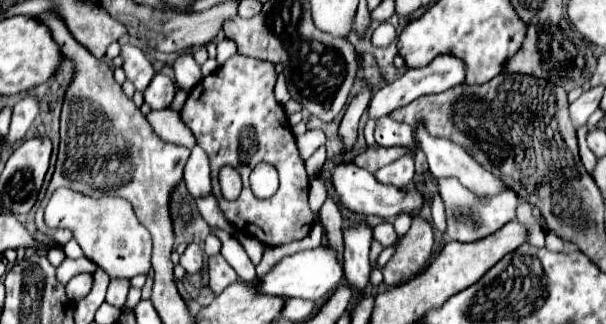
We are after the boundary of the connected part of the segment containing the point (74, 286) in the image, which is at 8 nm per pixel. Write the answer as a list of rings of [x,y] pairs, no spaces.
[[[81,272],[81,274],[75,274],[69,280],[65,286],[65,292],[71,300],[79,302],[79,300],[83,300],[91,292],[91,286],[93,286],[93,274]]]

